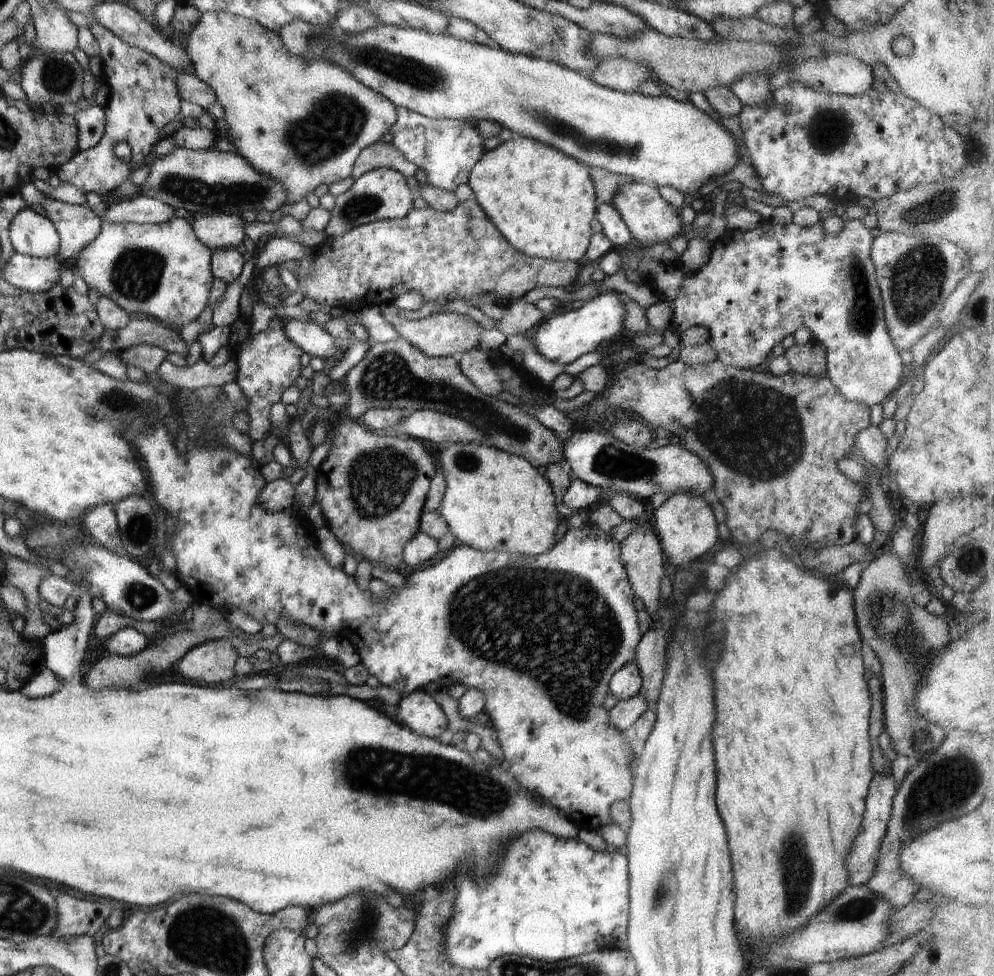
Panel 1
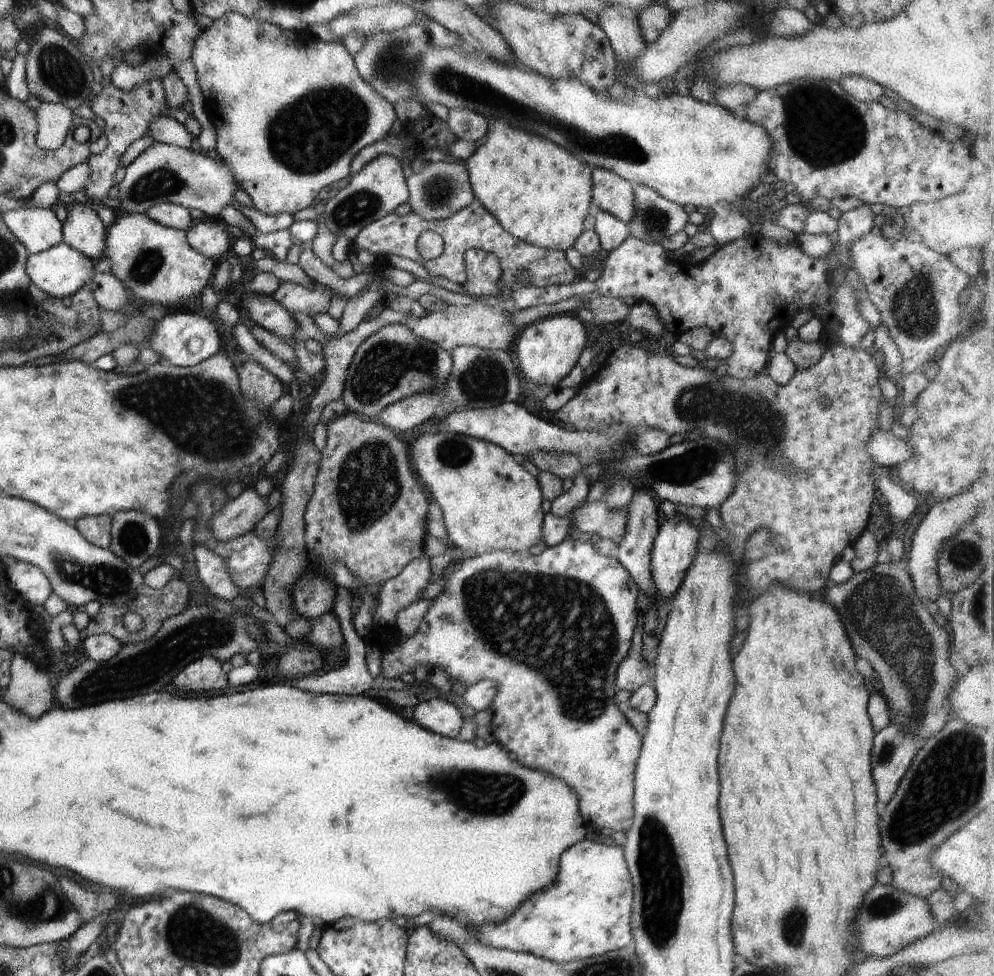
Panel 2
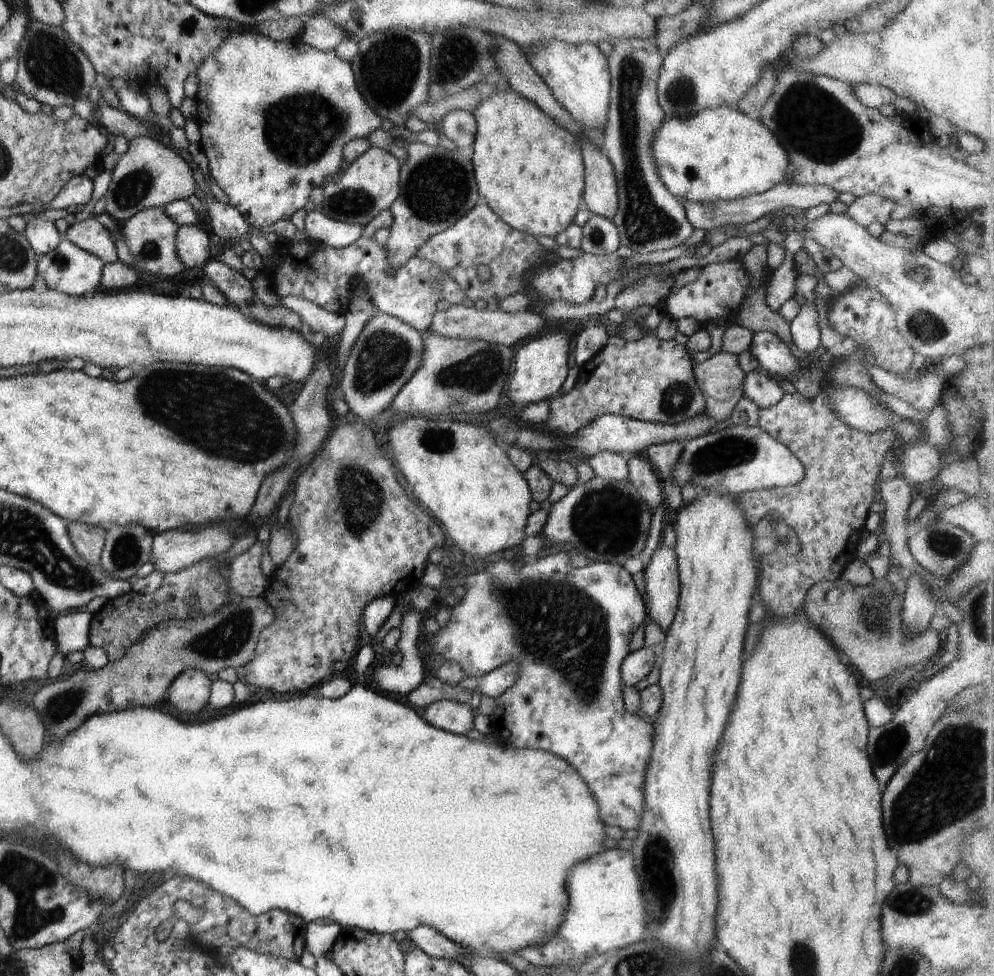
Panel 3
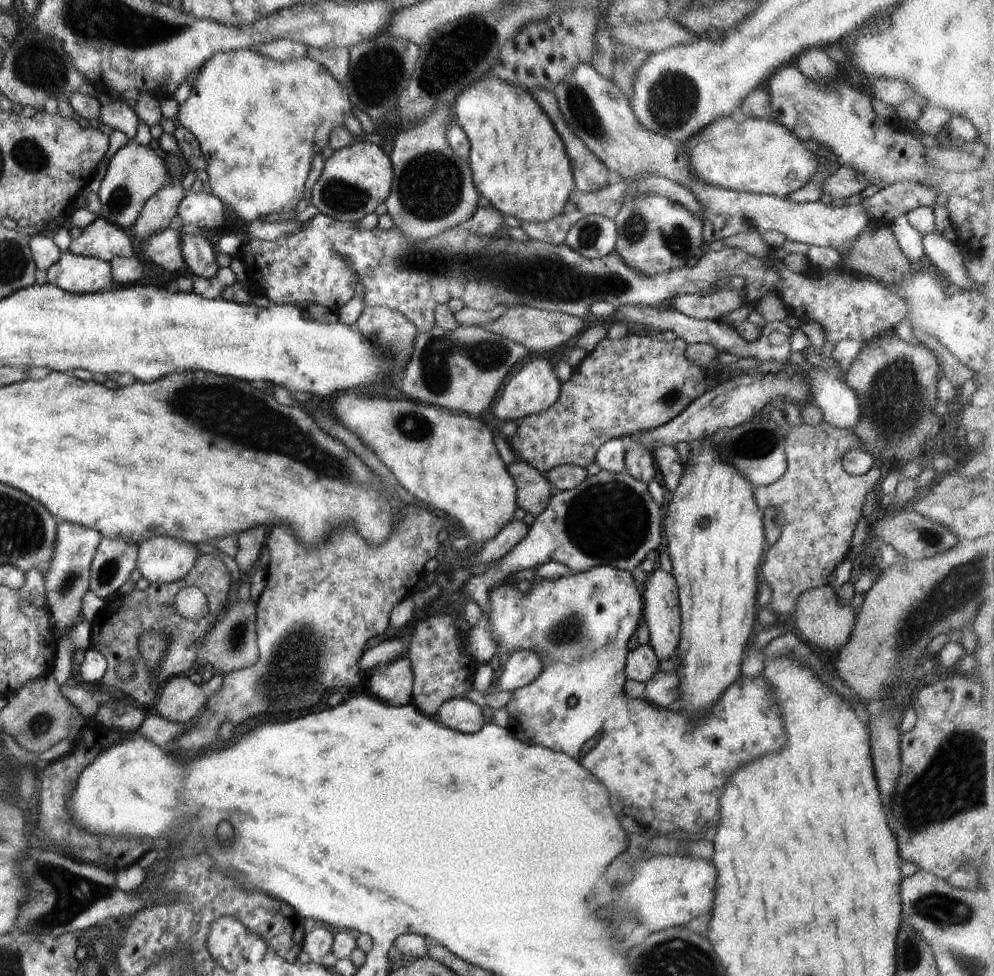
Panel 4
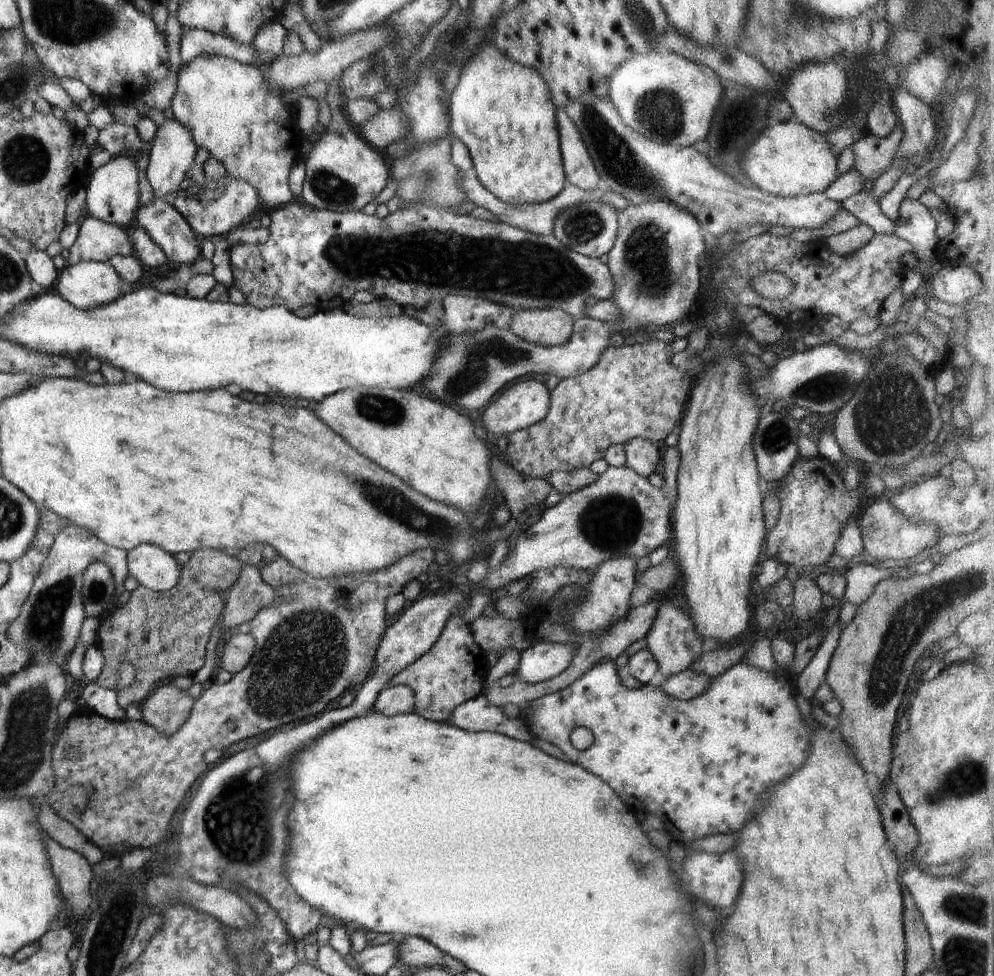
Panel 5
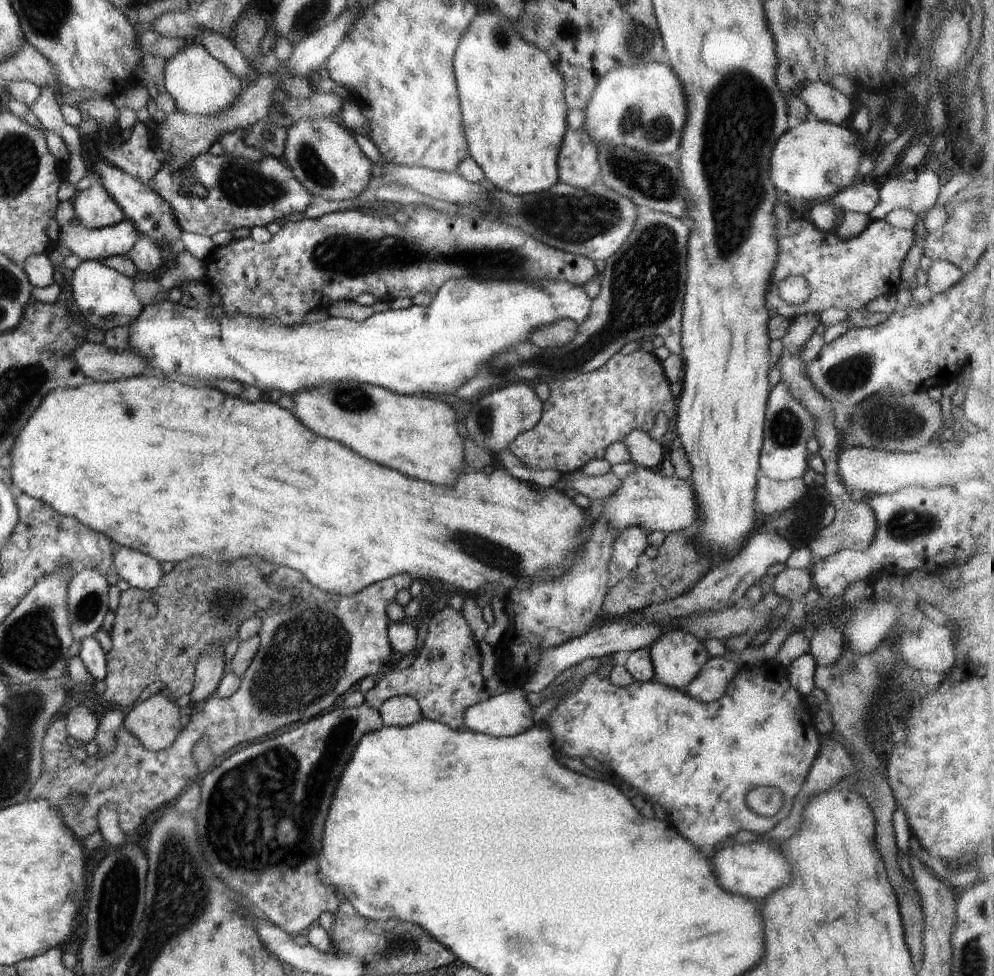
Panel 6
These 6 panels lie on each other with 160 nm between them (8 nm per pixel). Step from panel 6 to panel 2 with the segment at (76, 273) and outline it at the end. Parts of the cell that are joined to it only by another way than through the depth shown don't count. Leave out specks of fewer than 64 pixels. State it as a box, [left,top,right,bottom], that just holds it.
[26,242,96,299]

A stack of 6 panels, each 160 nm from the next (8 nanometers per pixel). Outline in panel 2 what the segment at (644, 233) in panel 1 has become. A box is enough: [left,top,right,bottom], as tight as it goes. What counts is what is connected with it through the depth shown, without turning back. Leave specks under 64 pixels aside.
[591,167,635,224]

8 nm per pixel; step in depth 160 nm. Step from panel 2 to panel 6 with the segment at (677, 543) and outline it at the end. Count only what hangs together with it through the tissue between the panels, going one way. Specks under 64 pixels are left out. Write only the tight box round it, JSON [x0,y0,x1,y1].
[650,628,710,689]

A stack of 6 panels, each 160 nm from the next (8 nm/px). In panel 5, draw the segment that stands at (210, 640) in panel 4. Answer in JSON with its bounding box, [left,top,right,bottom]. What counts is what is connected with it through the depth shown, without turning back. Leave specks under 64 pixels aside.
[223,632,255,675]

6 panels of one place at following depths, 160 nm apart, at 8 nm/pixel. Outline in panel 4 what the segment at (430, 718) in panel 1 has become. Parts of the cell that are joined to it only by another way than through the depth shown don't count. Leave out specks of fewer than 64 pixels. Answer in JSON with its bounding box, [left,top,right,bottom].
[435,698,485,733]

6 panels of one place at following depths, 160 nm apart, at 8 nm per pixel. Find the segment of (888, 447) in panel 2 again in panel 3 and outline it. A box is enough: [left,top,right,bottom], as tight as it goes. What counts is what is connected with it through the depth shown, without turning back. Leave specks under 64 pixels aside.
[902,438,942,483]

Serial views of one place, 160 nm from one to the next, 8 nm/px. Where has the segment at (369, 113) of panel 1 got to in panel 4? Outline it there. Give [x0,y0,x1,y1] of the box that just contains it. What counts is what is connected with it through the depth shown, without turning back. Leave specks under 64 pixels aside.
[177,49,351,223]

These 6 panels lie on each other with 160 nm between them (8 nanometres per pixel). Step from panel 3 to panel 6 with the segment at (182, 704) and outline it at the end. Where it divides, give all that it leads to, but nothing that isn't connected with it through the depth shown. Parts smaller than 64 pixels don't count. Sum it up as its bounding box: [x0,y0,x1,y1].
[123,693,185,751]

